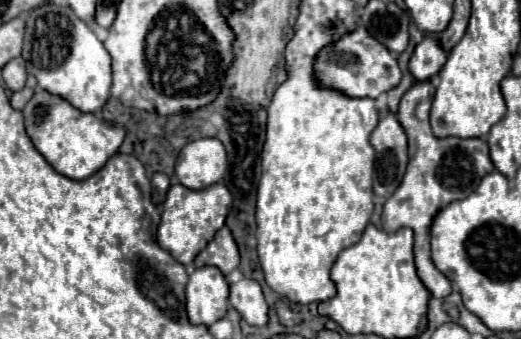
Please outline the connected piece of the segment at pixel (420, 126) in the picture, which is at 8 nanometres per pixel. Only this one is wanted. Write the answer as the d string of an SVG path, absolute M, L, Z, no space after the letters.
M426 37L424 41L420 41L410 57L408 69L418 82L404 94L398 109L398 121L402 123L408 135L410 161L398 191L394 191L394 195L384 203L384 211L382 211L384 231L396 231L400 227L410 227L414 231L414 257L416 257L418 277L434 297L448 297L452 293L452 283L448 281L446 275L442 275L436 269L430 257L432 219L448 203L456 199L466 199L470 193L474 193L482 177L494 171L494 163L488 155L486 141L478 137L476 139L460 139L460 137L438 139L432 135L428 115L430 115L435 88L428 79L432 79L442 69L446 59L448 53L442 51L442 45L438 43L436 37Z

